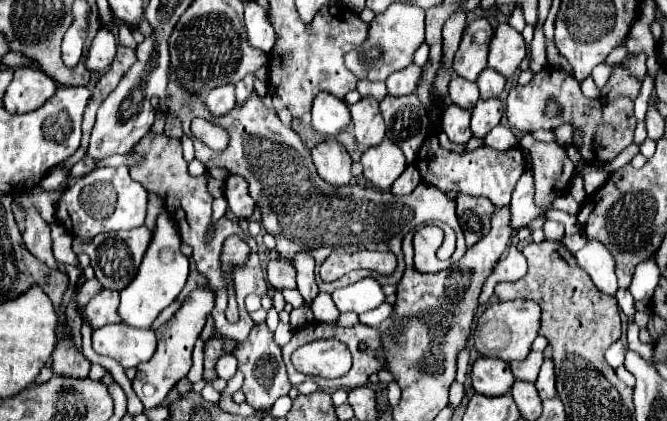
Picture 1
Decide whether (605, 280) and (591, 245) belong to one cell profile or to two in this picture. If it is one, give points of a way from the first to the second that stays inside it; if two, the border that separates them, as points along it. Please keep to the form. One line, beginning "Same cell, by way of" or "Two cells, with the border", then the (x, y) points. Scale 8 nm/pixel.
Same cell, by way of (598, 263)

